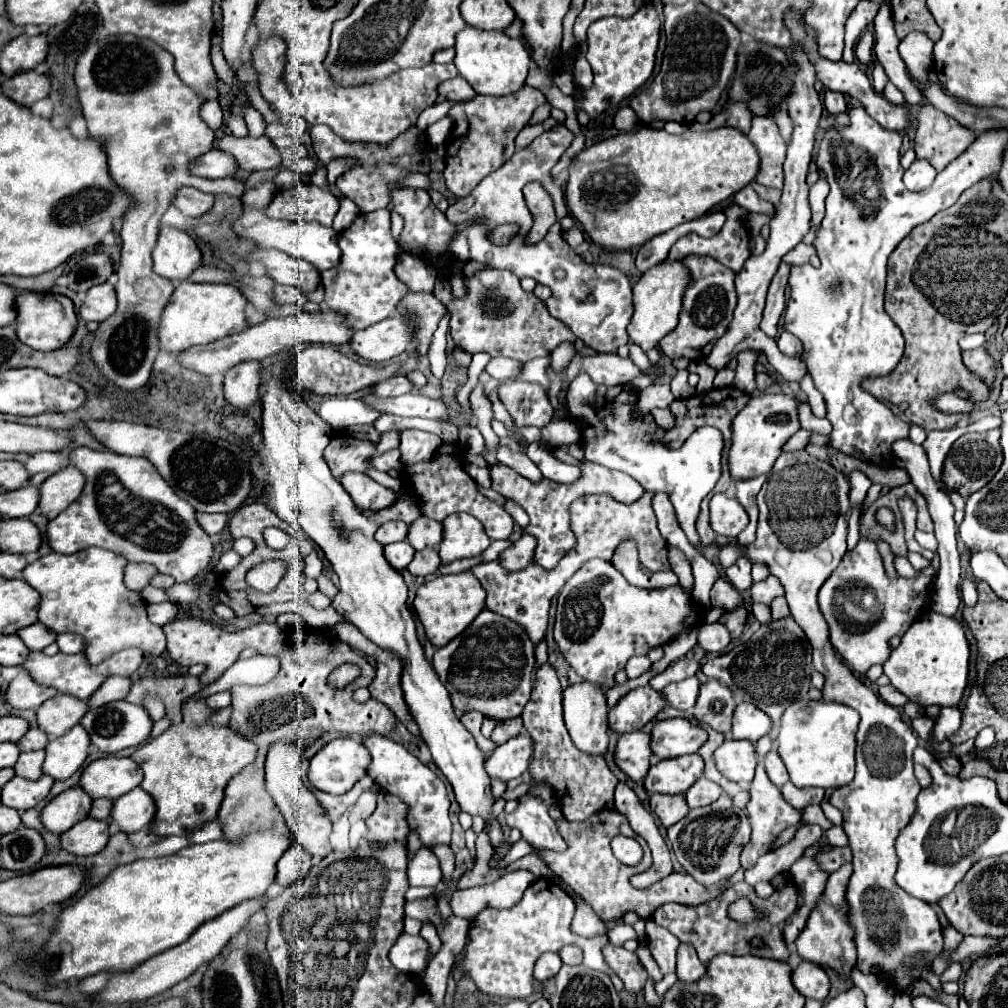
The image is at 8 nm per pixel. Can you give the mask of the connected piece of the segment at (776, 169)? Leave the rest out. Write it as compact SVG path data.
M752 117L752 129L748 133L750 141L756 145L762 163L756 183L766 183L766 187L782 189L782 163L786 155L786 143L780 135L778 125L770 117Z

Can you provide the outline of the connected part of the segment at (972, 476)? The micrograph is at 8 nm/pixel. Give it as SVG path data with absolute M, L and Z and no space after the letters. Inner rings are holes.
M992 429L986 433L966 433L962 435L950 449L944 463L944 483L948 489L958 491L962 497L970 497L974 491L982 489L1002 465L1002 447L998 443L1000 429Z

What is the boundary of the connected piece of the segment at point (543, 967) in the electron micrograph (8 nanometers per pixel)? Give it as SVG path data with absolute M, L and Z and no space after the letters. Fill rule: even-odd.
M544 953L544 955L540 955L540 959L534 965L534 977L538 981L544 981L544 979L556 975L560 967L562 967L562 961L556 953Z

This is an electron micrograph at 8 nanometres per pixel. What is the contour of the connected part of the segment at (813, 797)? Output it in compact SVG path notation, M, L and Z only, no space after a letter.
M790 781L782 787L782 797L794 807L794 809L800 809L800 811L804 811L808 805L818 805L818 803L822 803L822 799L824 799L824 789L820 789L820 787L806 787L806 789L798 789L798 787L794 787Z

